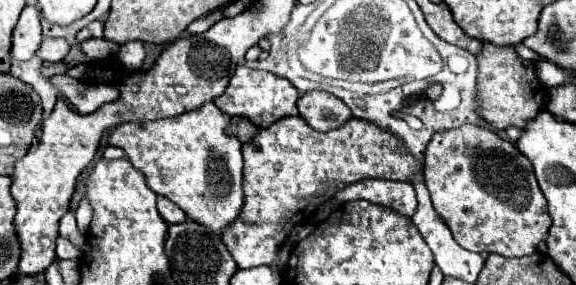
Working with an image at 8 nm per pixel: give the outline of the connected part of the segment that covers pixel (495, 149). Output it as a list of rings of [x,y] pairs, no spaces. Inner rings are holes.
[[[467,123],[453,131],[437,131],[425,151],[425,185],[431,193],[435,211],[451,229],[455,241],[475,253],[499,253],[503,257],[523,257],[537,251],[537,243],[547,237],[551,217],[531,161],[517,151],[511,141],[501,139],[495,131]]]

